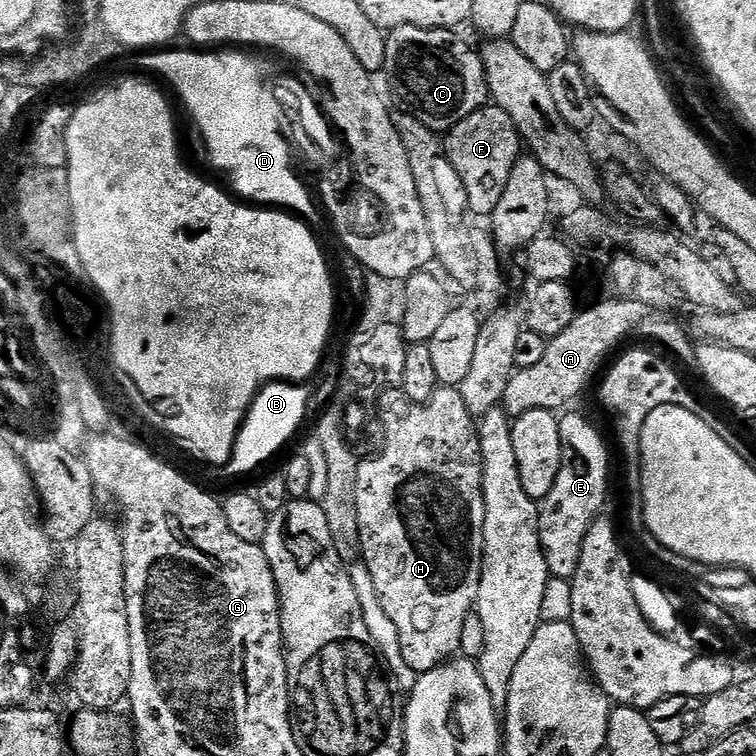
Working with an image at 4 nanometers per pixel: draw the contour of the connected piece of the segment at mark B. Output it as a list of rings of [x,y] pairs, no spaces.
[[[268,376],[268,380],[260,380],[252,389],[248,404],[244,404],[244,416],[236,424],[236,436],[232,436],[228,456],[219,467],[240,476],[266,463],[299,430],[308,412],[309,384],[305,377]]]

